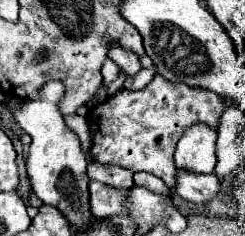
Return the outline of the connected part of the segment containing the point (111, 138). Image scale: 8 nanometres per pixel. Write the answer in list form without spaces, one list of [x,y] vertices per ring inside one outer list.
[[[157,74],[143,90],[131,92],[123,88],[109,100],[91,108],[87,114],[87,122],[93,134],[91,158],[103,164],[127,168],[131,172],[143,170],[155,174],[173,190],[177,176],[173,152],[185,128],[193,124],[205,124],[215,130],[219,128],[223,112],[223,100],[219,100],[219,96],[213,92],[187,88],[185,84],[171,84]]]

